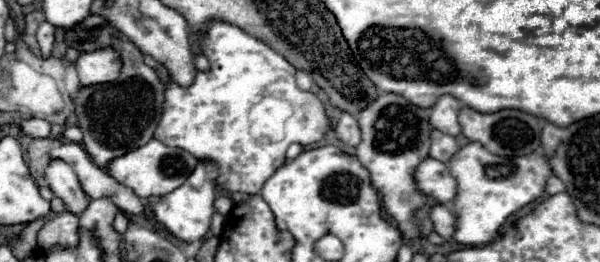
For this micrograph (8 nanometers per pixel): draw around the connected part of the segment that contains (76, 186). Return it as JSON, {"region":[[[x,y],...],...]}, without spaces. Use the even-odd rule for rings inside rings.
{"region":[[[62,160],[50,162],[50,166],[46,168],[46,180],[48,180],[52,192],[64,202],[68,212],[78,216],[88,208],[90,198],[86,196],[86,192],[82,192],[78,176],[66,162],[62,162]]]}

